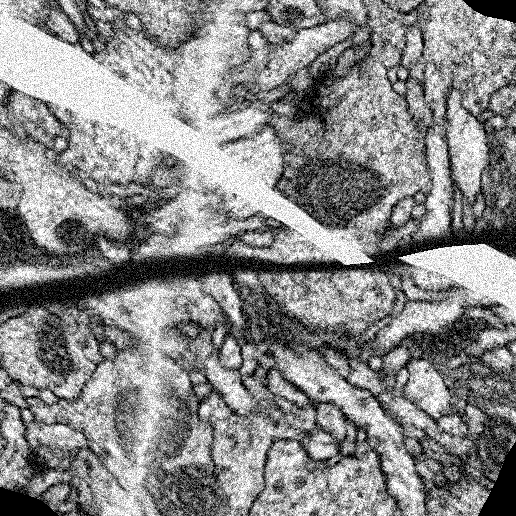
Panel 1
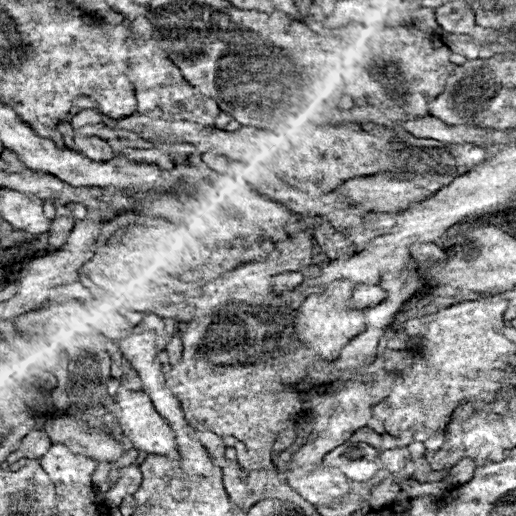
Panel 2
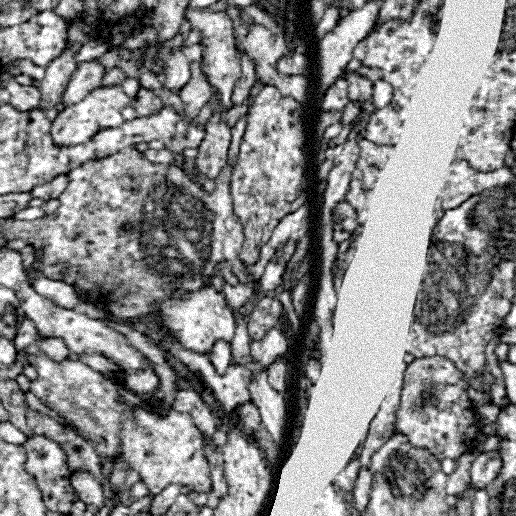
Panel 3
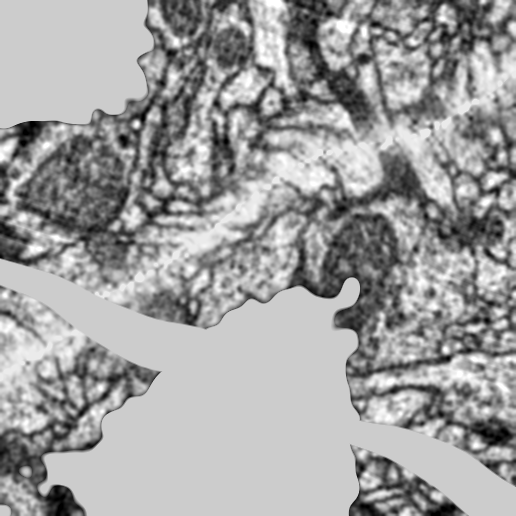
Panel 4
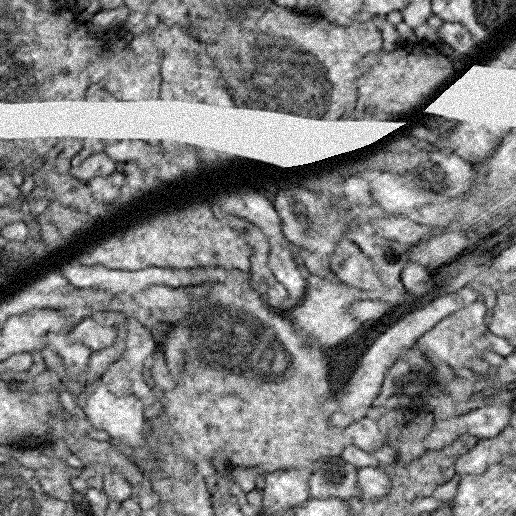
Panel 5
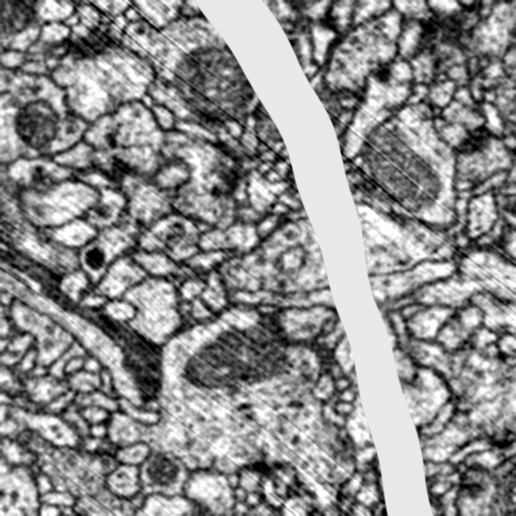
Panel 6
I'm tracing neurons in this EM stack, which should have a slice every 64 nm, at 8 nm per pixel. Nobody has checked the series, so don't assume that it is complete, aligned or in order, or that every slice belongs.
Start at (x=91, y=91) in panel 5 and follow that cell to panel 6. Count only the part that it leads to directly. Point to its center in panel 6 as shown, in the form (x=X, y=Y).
(x=459, y=74)

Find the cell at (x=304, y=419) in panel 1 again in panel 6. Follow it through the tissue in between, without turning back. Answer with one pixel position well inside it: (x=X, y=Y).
(x=369, y=49)

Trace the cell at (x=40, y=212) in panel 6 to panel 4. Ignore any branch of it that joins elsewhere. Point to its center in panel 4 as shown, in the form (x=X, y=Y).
(x=244, y=89)

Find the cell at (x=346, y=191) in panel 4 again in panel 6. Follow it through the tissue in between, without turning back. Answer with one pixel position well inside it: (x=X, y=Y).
(x=155, y=303)

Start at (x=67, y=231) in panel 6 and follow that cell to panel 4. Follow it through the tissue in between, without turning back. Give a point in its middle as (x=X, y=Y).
(x=271, y=104)

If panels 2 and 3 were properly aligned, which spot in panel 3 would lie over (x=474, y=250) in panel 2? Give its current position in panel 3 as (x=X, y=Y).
(x=254, y=462)

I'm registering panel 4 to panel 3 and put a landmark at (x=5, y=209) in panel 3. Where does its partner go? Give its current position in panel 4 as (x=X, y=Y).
(x=491, y=339)

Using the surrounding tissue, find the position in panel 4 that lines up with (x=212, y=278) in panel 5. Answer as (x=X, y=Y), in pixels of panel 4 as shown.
(x=308, y=260)

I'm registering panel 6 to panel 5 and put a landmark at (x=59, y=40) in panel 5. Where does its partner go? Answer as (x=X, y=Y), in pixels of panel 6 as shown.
(x=496, y=25)

